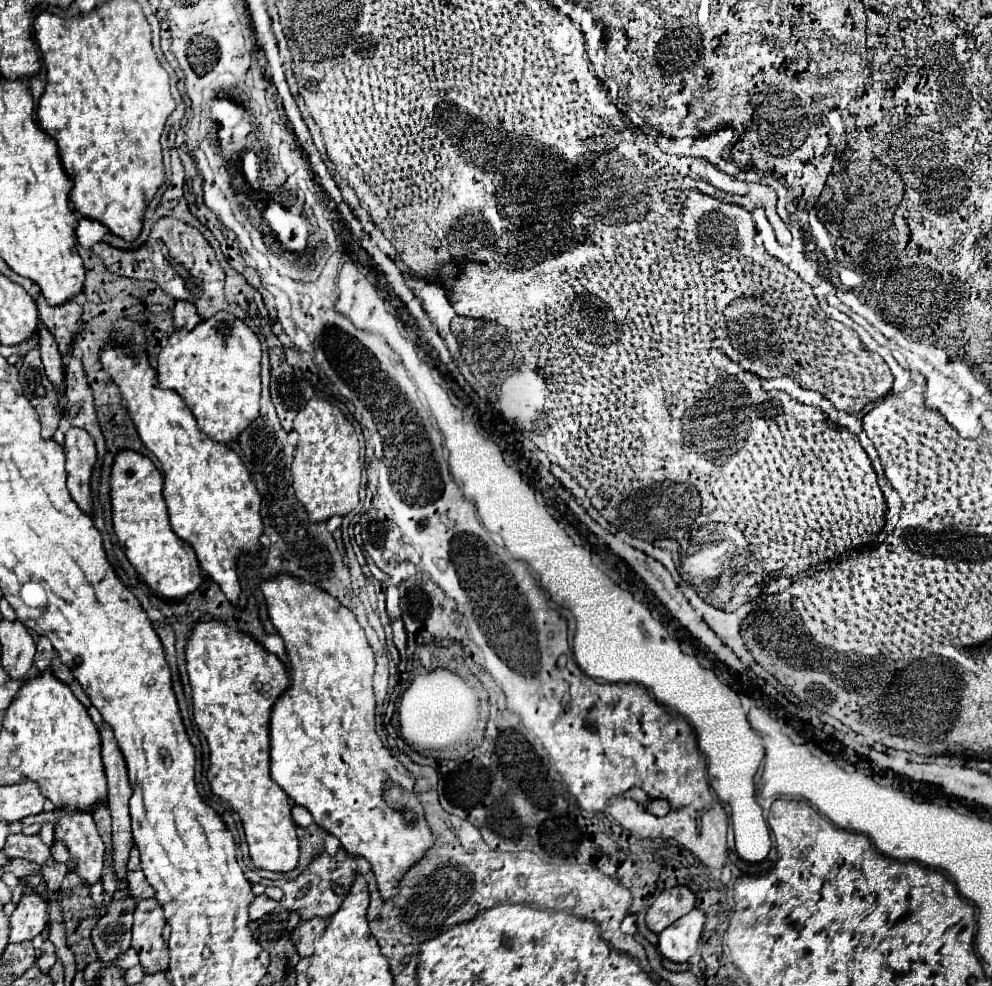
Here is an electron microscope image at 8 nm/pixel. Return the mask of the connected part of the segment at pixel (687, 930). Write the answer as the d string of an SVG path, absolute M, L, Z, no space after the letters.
M692 909L678 921L674 921L670 927L666 927L658 935L658 949L662 957L674 961L674 963L684 963L688 961L700 943L702 929L704 929L706 915L700 909Z

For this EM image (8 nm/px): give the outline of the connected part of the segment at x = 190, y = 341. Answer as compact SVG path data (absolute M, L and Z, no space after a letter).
M218 311L216 315L212 315L210 319L200 321L192 331L184 331L184 329L176 329L170 339L168 345L160 351L158 355L158 379L160 385L164 389L172 389L176 391L186 407L194 413L198 427L210 437L216 439L220 443L230 443L232 439L236 439L240 435L240 431L244 431L252 419L258 417L260 405L260 341L254 335L254 331L236 315L228 313L228 311Z

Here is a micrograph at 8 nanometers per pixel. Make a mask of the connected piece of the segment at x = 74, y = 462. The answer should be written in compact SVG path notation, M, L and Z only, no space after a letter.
M70 427L66 431L66 471L68 471L68 489L72 499L80 505L82 511L92 513L92 501L90 501L90 473L96 461L96 447L94 439L78 427Z

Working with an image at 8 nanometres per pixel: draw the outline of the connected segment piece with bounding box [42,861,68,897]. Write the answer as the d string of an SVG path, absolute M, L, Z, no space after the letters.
M54 861L48 867L42 867L42 877L48 883L50 897L54 897L54 893L60 889L60 883L62 883L62 879L64 879L66 873L68 873L68 867L64 863L58 863L58 861Z

